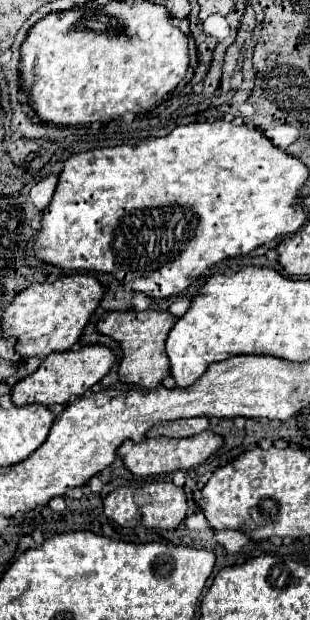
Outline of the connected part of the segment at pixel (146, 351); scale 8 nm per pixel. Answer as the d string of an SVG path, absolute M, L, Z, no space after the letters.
M111 311L101 321L97 321L95 329L103 335L109 335L111 339L115 339L121 345L123 357L121 357L119 371L117 371L121 381L131 383L131 385L139 385L145 389L155 389L169 375L169 359L165 353L165 339L167 339L173 325L175 325L175 317L169 311L141 311L141 313L137 313L137 311Z

